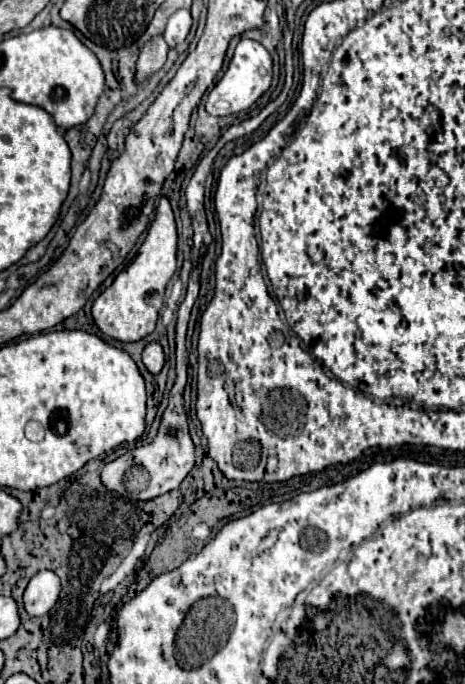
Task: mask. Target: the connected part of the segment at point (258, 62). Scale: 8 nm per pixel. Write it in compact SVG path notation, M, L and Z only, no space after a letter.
M242 38L234 50L234 58L230 60L228 70L214 86L214 90L208 94L206 112L212 116L228 116L228 114L242 112L250 108L270 88L270 82L272 82L272 58L268 50L256 40Z

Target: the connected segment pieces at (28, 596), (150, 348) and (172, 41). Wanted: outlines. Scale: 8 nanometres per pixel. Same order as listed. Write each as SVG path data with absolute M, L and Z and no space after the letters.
M42 570L26 586L24 608L30 616L44 616L48 614L48 608L56 604L58 594L60 594L58 576L50 570Z
M150 342L150 344L144 348L142 362L144 362L144 366L148 368L150 374L160 374L162 366L164 366L164 352L162 352L162 346L160 346L158 342Z
M178 10L170 16L168 24L166 24L166 30L164 30L164 40L168 42L170 48L182 44L188 36L192 28L192 16L190 16L190 10Z

